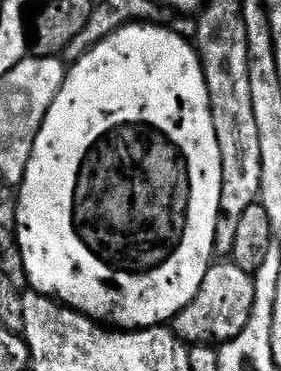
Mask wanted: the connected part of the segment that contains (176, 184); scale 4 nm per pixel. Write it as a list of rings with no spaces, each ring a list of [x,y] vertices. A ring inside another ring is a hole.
[[[131,23],[114,33],[110,37],[103,39],[90,53],[86,53],[77,63],[71,64],[67,68],[62,89],[58,89],[58,97],[54,97],[54,105],[50,105],[50,113],[46,113],[46,121],[42,121],[42,129],[34,141],[34,153],[30,153],[30,165],[26,165],[26,177],[18,188],[18,198],[16,201],[16,247],[20,251],[20,259],[24,262],[24,271],[28,274],[27,286],[40,295],[48,295],[58,303],[63,303],[66,307],[73,307],[76,311],[81,311],[89,319],[95,319],[101,325],[107,325],[112,329],[143,329],[146,327],[159,327],[171,324],[172,318],[190,301],[194,301],[194,293],[198,293],[198,288],[202,286],[202,277],[206,277],[209,267],[214,262],[216,255],[216,226],[218,225],[218,213],[220,212],[220,202],[222,201],[222,149],[218,149],[218,133],[214,129],[214,117],[210,109],[210,97],[206,89],[206,77],[200,64],[200,54],[196,52],[195,46],[188,43],[179,35],[172,31],[171,26],[157,25],[155,23]]]

